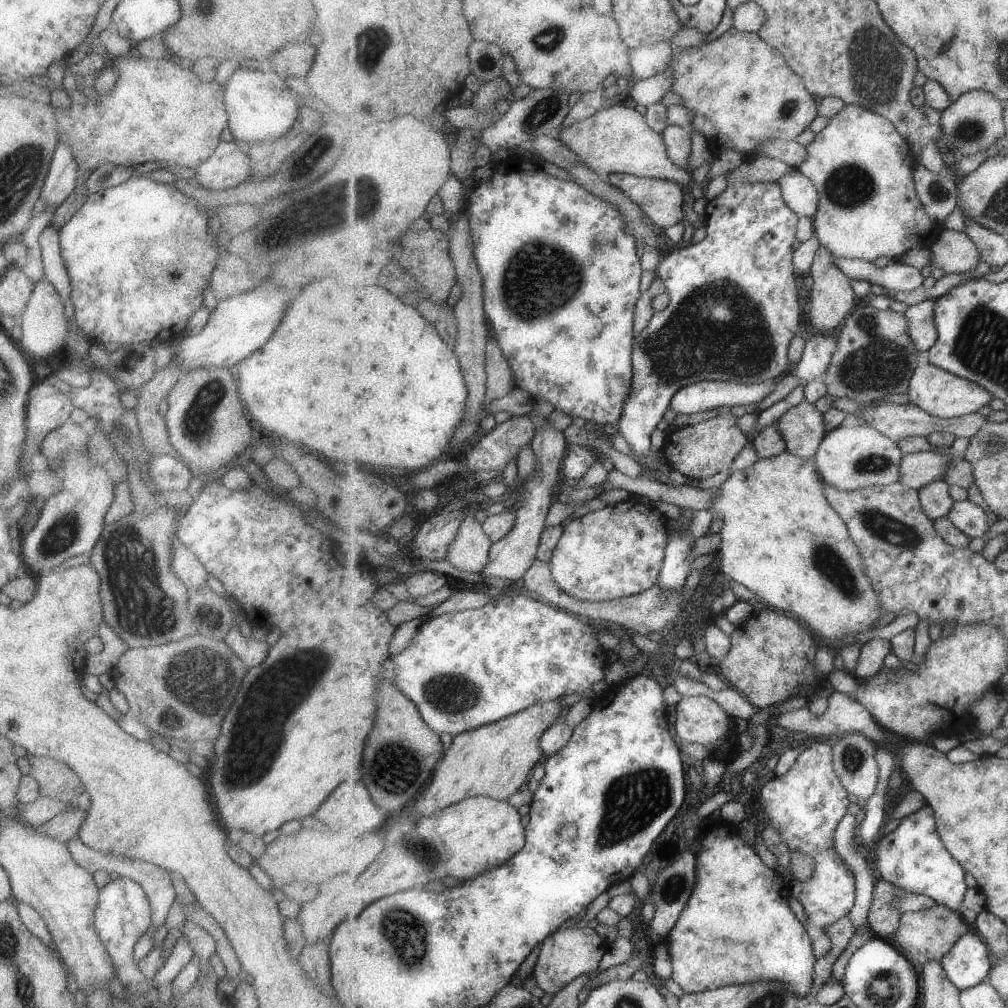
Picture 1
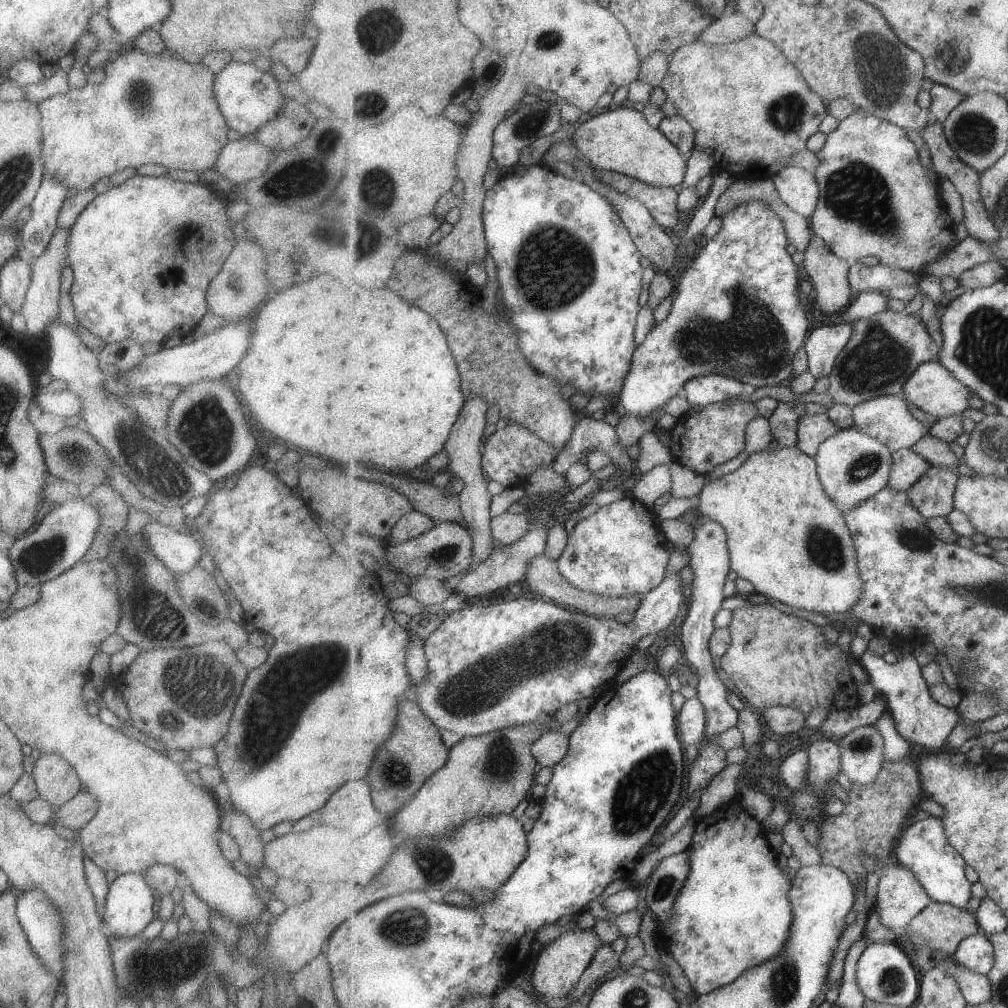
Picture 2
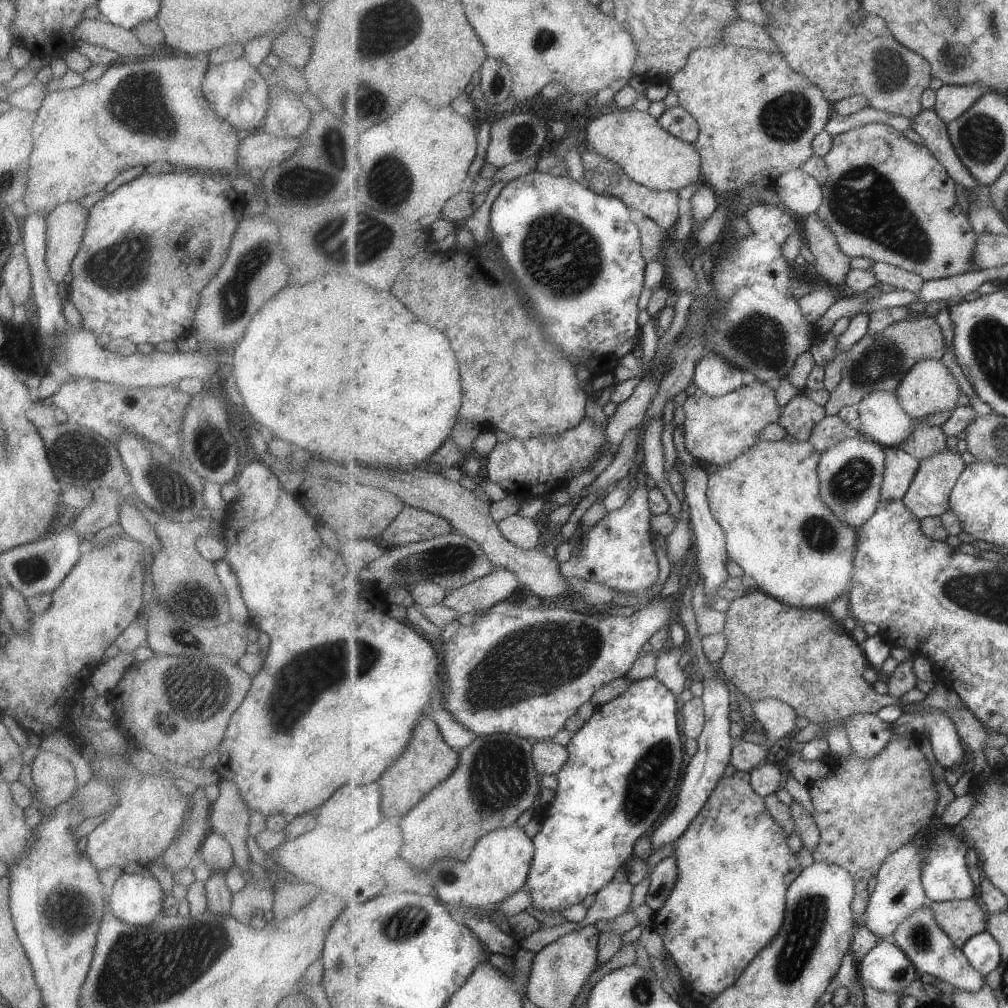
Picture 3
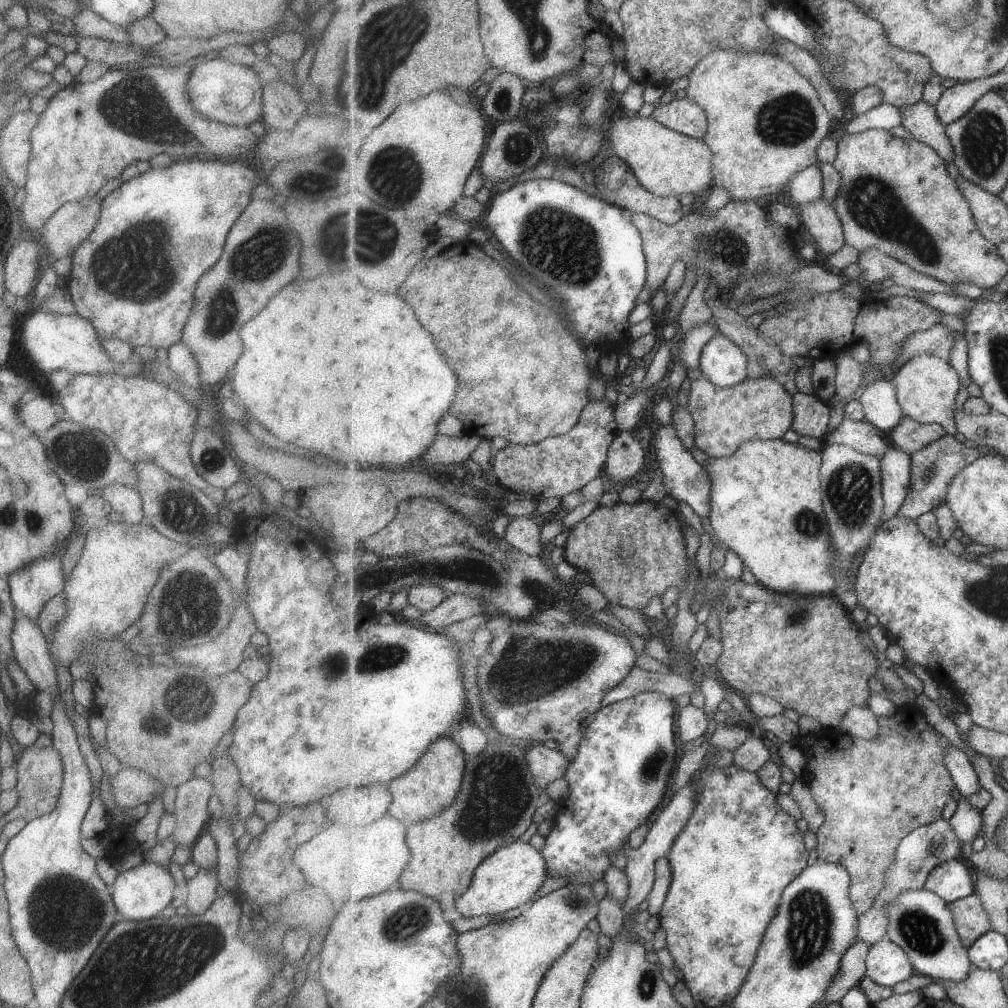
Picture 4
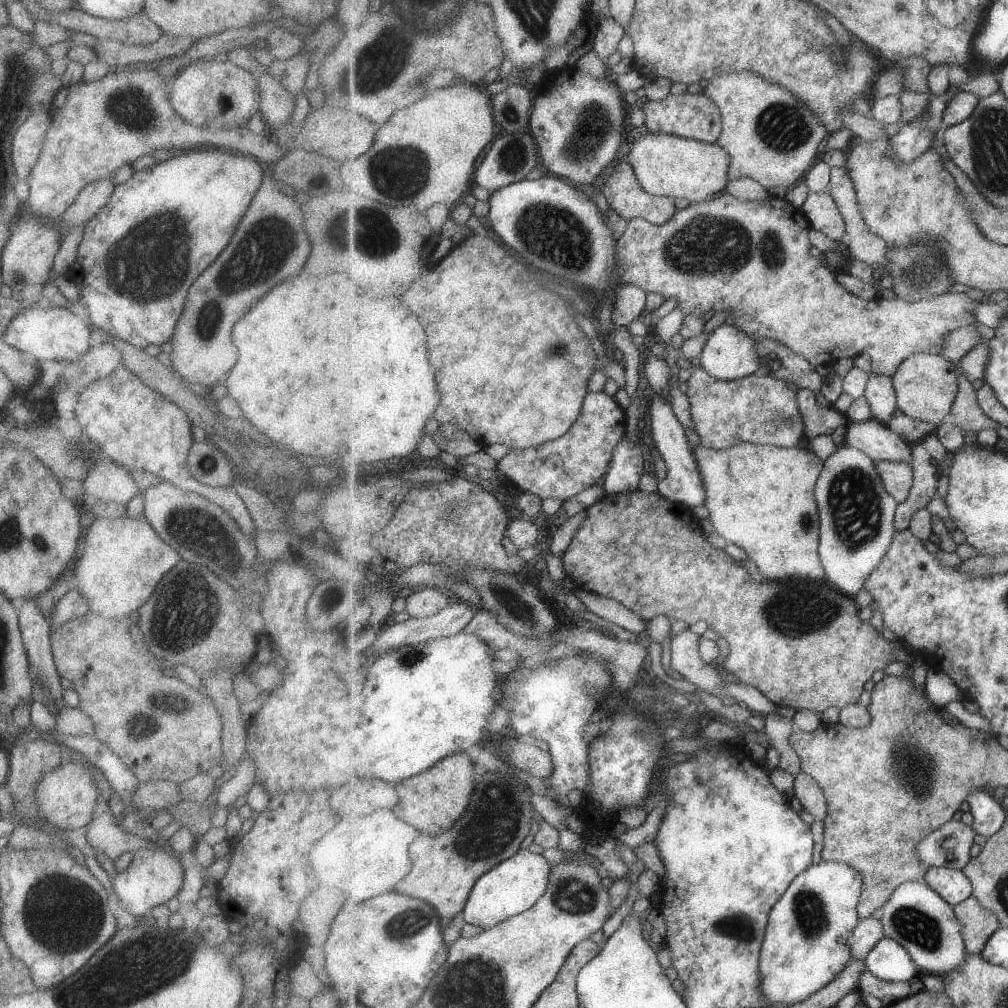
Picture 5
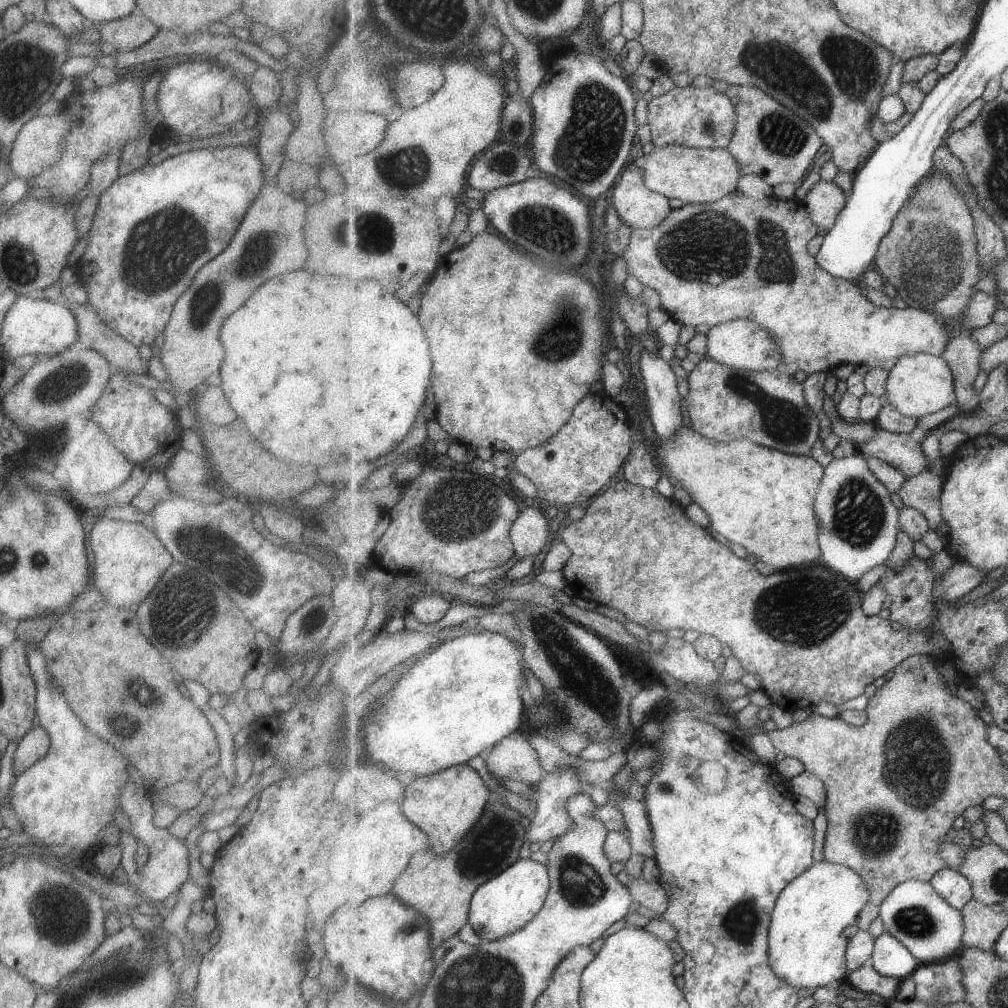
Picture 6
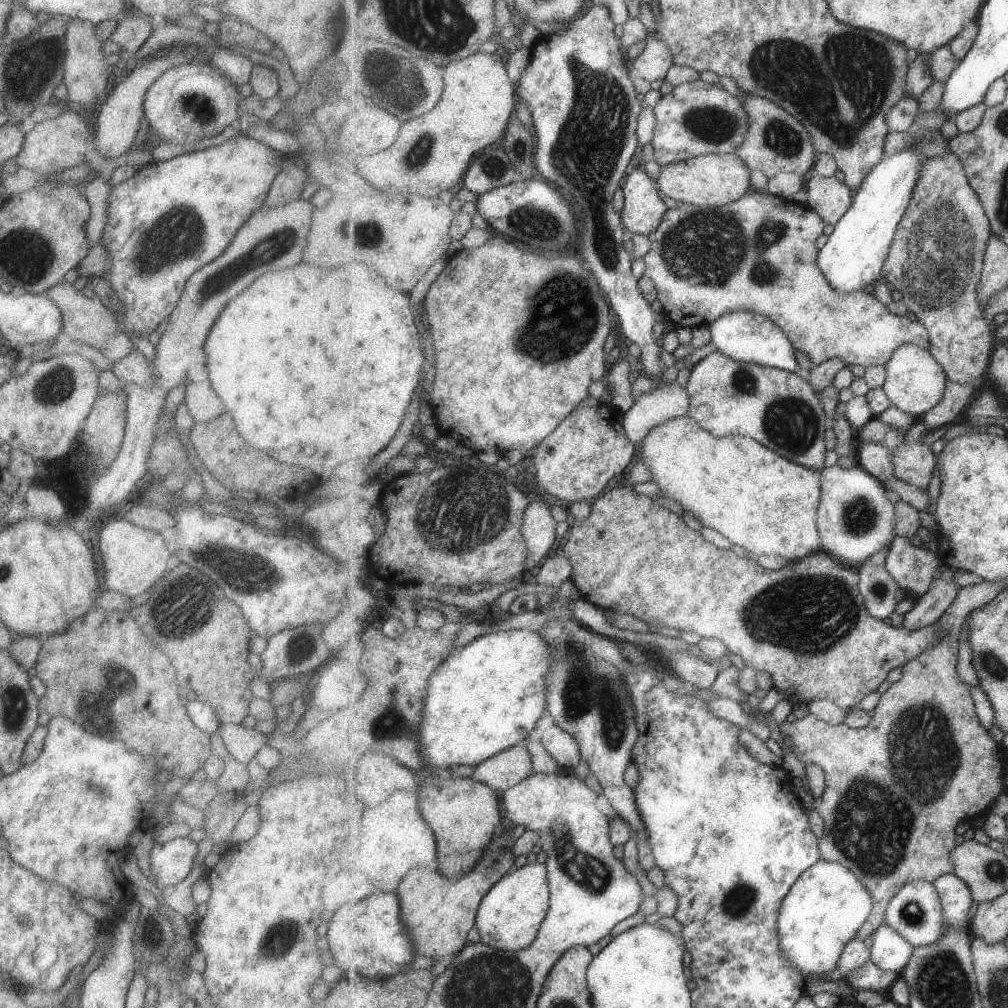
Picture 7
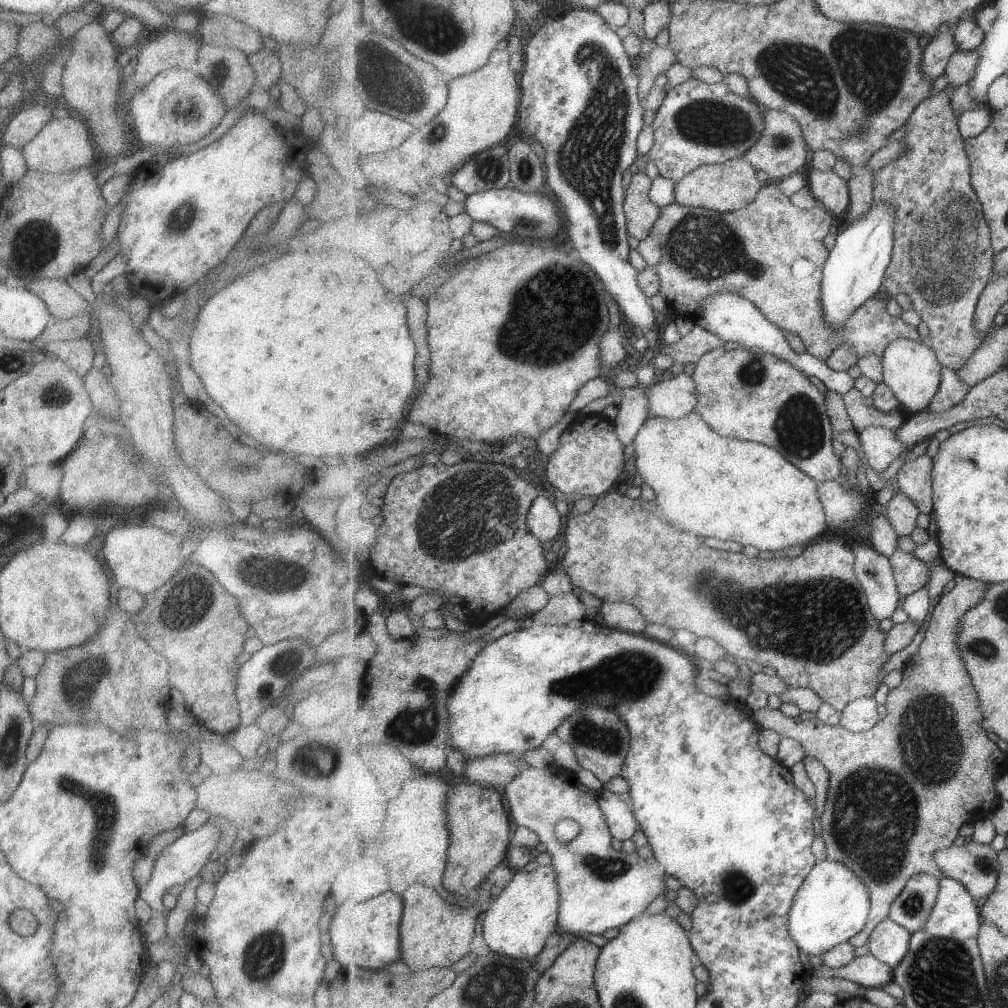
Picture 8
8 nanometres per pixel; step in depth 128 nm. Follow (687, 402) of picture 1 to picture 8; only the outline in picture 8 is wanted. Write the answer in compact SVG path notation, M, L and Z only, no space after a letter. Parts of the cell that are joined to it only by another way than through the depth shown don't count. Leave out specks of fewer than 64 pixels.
M723 293L709 299L696 323L720 336L728 346L740 346L748 351L761 351L782 357L784 361L795 365L795 368L804 372L808 377L820 379L830 391L846 395L856 387L857 380L854 380L854 376L850 372L834 371L826 361L822 361L808 352L796 352L794 346L790 344L788 336L784 334L784 330L769 320L767 314L752 300L739 296L738 293Z

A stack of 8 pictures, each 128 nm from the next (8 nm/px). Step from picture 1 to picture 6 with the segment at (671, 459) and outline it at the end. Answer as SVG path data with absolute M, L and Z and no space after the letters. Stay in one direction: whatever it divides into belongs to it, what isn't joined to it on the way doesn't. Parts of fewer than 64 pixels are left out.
M709 355L689 373L690 390L685 398L686 406L689 408L692 426L700 434L728 443L748 438L752 442L788 454L812 457L812 449L820 440L821 415L816 414L808 404L804 382L800 383L794 376L778 370L750 372L744 368L730 368Z

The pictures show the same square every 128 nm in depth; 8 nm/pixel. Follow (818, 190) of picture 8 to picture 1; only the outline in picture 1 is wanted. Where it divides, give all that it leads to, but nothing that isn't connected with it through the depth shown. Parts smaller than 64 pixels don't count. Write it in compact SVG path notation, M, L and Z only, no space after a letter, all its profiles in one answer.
M824 244L818 250L818 256L816 256L816 262L812 266L811 274L815 279L812 295L813 305L809 313L811 323L815 332L822 334L824 332L834 332L836 328L843 326L848 315L862 303L858 292L856 292L853 278L840 268L840 264L836 264L834 252Z

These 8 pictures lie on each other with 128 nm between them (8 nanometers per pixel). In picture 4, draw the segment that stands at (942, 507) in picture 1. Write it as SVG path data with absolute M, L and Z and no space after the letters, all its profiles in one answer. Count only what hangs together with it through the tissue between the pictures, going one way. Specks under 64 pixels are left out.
M950 434L943 436L938 442L932 442L920 452L914 453L913 483L899 515L902 518L918 520L920 516L936 510L942 502L947 502L952 482L956 476L979 458L982 456L977 448L968 448L965 443L958 442L955 436Z

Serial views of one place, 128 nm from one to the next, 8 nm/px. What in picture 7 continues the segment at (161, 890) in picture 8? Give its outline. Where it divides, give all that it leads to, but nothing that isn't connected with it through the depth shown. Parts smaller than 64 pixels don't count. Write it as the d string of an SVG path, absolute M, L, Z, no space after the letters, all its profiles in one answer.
M176 837L163 844L154 844L150 853L151 878L155 886L164 889L182 882L190 874L198 854L198 844L188 837Z

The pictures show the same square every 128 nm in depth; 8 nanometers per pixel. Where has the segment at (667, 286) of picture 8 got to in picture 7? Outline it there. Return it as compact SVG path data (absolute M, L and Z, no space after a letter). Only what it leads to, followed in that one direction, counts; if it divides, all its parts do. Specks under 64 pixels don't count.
M753 190L744 196L743 199L720 208L701 207L681 203L680 206L668 210L660 228L649 235L653 245L652 250L643 257L647 265L646 274L650 276L652 280L656 281L659 290L659 300L664 304L664 311L679 327L694 328L706 323L710 325L714 320L718 320L720 316L724 316L726 312L734 312L734 310L758 312L764 314L764 316L768 316L770 320L779 324L780 328L783 328L788 336L791 337L792 344L795 344L798 350L805 352L812 360L815 367L820 366L820 364L832 358L842 358L846 364L862 364L862 366L866 368L880 365L888 366L889 362L892 360L892 356L894 356L895 352L899 351L904 344L914 344L932 351L931 329L922 321L915 320L912 316L898 316L895 312L892 312L889 306L882 304L882 300L878 300L875 294L868 294L868 292L864 291L844 294L844 292L840 292L840 290L834 288L832 281L828 280L828 276L824 274L824 269L820 268L819 256L821 250L816 246L816 240L824 234L826 224L827 221L824 220L824 216L816 212L816 209L813 209L808 204L805 205L791 200L785 200L782 196L770 194L768 191L762 192Z

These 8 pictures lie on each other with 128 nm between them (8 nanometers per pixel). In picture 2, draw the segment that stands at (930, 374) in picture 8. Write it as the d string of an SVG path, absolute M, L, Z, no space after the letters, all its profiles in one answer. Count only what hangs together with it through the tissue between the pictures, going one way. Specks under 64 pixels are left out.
M928 361L914 373L905 386L904 396L920 409L940 419L958 416L968 410L970 400L974 398L975 390L964 384L951 369L942 362Z

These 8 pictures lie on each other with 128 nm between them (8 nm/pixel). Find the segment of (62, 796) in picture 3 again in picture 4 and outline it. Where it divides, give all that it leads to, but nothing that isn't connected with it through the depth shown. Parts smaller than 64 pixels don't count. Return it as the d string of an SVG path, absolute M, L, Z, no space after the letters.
M29 746L22 750L20 758L16 761L16 774L18 777L15 786L18 794L18 804L8 812L6 818L17 818L30 822L35 818L50 814L56 810L63 784L64 767L60 753L53 747Z

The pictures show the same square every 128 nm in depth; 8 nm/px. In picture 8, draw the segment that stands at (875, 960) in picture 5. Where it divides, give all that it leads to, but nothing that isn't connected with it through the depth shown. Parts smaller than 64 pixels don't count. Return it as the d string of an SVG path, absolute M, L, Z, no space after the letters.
M887 919L875 931L869 947L881 962L892 966L895 970L904 963L911 948L913 933L896 923L894 920Z

